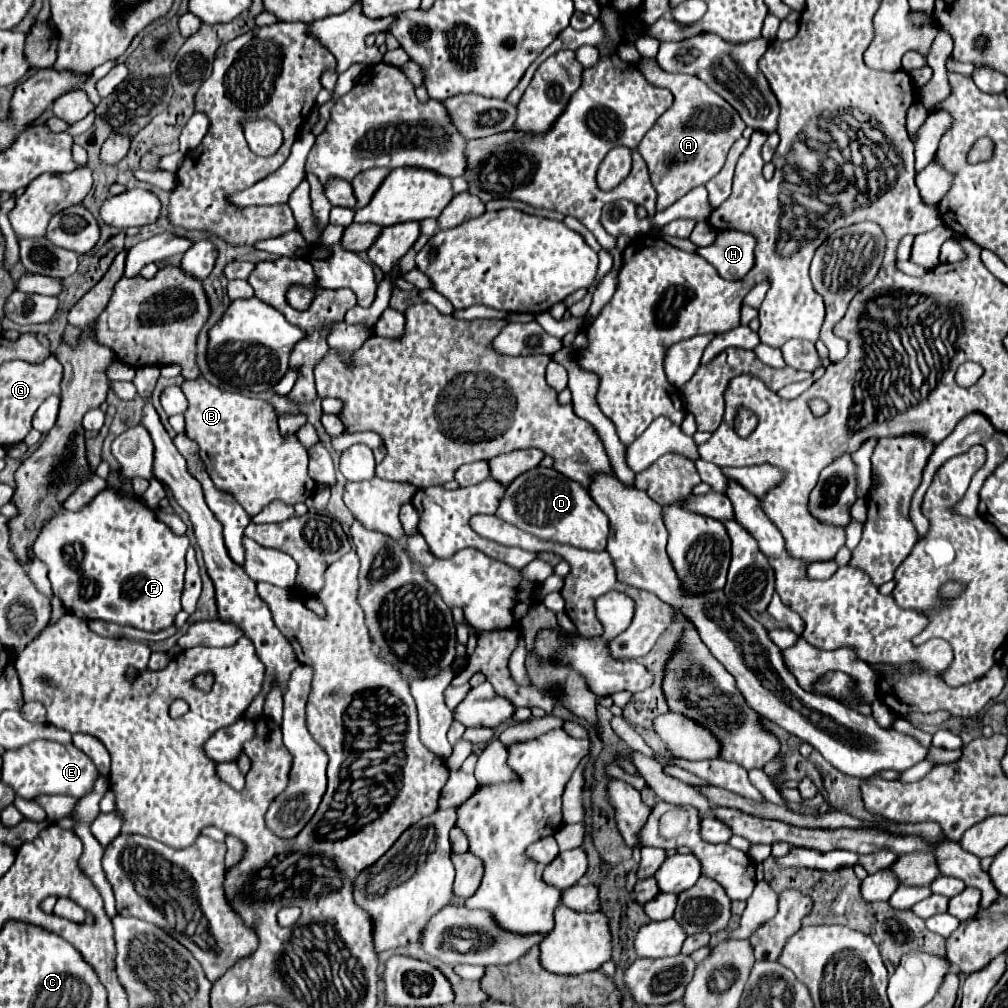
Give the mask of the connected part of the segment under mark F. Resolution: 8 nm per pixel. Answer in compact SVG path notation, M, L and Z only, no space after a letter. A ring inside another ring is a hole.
M106 488L104 492L100 492L88 506L84 506L84 510L80 512L68 512L62 510L60 514L56 514L42 530L42 534L38 536L36 544L34 544L34 554L38 560L42 560L48 568L48 578L52 582L52 590L54 594L62 600L64 608L72 614L76 614L78 618L84 620L106 620L106 622L114 622L120 626L134 626L138 630L148 630L148 632L160 632L164 628L170 628L174 622L174 616L182 610L180 608L180 594L182 594L182 584L184 584L184 556L188 550L188 538L186 536L176 536L162 520L158 520L154 516L152 510L148 510L136 496L122 496L112 488Z

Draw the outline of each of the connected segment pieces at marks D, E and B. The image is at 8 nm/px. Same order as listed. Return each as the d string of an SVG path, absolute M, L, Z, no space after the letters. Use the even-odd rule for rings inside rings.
M538 466L514 478L506 486L504 498L500 500L500 506L494 516L540 540L568 544L594 552L606 548L608 518L578 482L562 476L554 468Z
M36 740L18 750L4 752L2 760L2 782L8 782L16 794L20 790L20 796L24 798L36 798L40 794L66 794L80 798L92 790L92 784L98 776L92 760L72 744L62 746L56 742Z
M202 378L186 380L182 392L188 398L186 436L200 446L200 458L214 486L232 494L248 516L256 516L274 500L294 506L312 494L308 456L296 436L280 436L276 412L268 402L220 390Z

